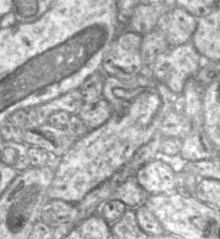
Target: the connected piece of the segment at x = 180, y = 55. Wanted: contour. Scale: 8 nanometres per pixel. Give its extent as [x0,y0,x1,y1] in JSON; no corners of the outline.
[145,40,203,94]

